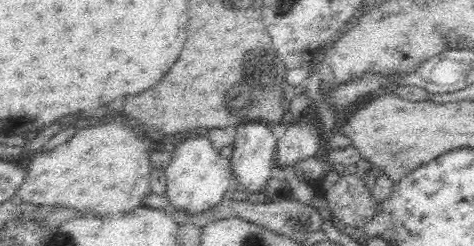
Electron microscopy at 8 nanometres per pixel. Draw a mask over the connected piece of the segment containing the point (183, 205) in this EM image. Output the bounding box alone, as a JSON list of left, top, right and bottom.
[164,134,231,214]

